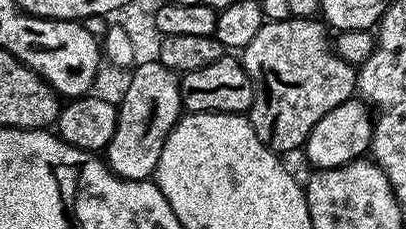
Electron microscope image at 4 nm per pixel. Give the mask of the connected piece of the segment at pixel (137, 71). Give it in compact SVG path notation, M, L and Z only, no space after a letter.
M157 59L142 61L130 70L131 78L123 89L123 98L118 98L117 127L105 150L107 165L127 181L146 181L154 174L157 159L161 159L161 147L165 147L169 131L173 131L184 112L179 90L180 74L169 71L169 67Z

